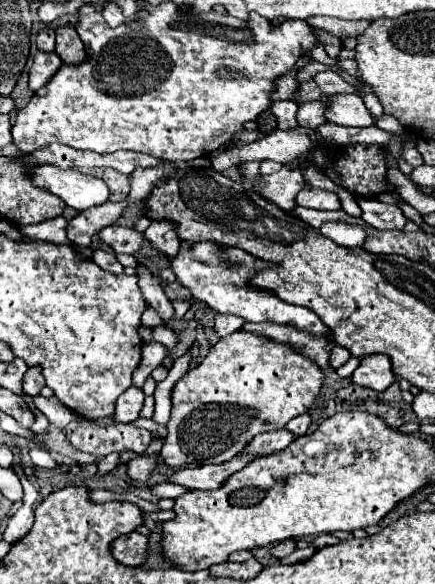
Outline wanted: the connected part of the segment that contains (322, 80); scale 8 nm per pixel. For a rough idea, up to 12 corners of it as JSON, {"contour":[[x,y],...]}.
{"contour":[[332,71],[314,75],[324,95],[354,91]]}

